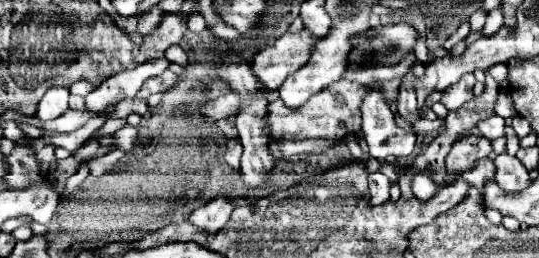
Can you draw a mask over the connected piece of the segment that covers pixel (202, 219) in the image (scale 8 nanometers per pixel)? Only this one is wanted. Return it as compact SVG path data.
M217 197L217 199L205 203L203 207L195 209L189 215L189 221L195 227L199 227L201 231L205 231L207 235L215 235L225 227L233 209L235 209L235 201L229 201L225 197Z

